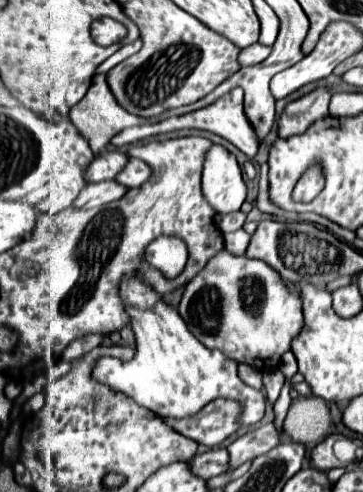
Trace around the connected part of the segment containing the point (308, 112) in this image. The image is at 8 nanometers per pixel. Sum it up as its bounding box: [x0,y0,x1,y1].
[278,89,330,139]

